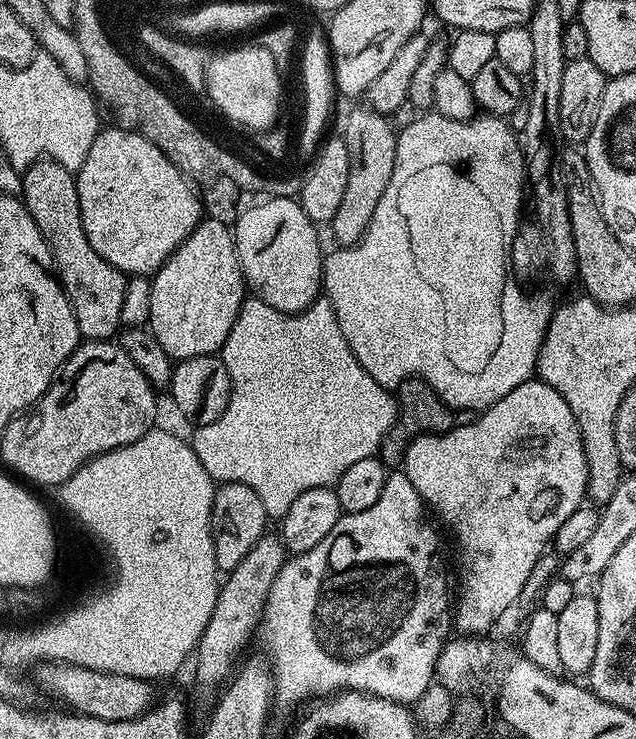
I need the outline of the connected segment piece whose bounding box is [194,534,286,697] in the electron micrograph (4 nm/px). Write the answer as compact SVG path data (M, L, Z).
M266 534L256 543L254 550L250 550L250 554L246 554L246 558L238 562L236 569L223 577L214 602L214 614L210 614L210 622L202 638L196 643L194 653L196 682L202 695L215 697L233 675L241 659L240 651L247 646L251 636L253 639L254 633L260 627L270 586L274 586L274 578L278 578L285 559L286 549L283 539L276 534L273 536Z

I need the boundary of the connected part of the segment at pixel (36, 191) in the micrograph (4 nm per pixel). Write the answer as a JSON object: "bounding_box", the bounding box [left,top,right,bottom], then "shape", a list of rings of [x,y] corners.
{"bounding_box":[22,160,128,341],"shape":[[[38,160],[23,173],[22,199],[52,251],[55,271],[74,310],[81,337],[85,341],[112,340],[122,328],[122,298],[128,280],[125,273],[110,266],[110,262],[90,246],[90,238],[86,238],[82,226],[75,175],[54,160]]]}

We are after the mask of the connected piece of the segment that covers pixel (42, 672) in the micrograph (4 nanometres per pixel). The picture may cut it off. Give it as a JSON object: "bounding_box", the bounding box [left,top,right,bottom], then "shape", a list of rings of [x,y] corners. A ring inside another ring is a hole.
{"bounding_box":[34,662,158,722],"shape":[[[40,662],[35,665],[34,680],[41,689],[53,692],[60,700],[69,704],[73,713],[93,716],[106,722],[133,720],[144,712],[149,712],[157,703],[158,695],[152,689],[153,681],[143,676],[114,674],[112,671],[90,670],[86,666],[61,664],[59,662]]]}

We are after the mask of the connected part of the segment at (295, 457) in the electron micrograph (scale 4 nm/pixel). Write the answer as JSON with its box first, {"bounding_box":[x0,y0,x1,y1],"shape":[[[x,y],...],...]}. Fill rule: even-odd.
{"bounding_box":[190,295,398,517],"shape":[[[249,295],[242,302],[242,306],[238,310],[238,318],[218,355],[226,366],[226,374],[230,374],[232,389],[228,405],[214,422],[201,424],[197,427],[190,443],[194,454],[198,454],[198,462],[202,462],[202,466],[206,466],[206,474],[210,474],[213,482],[217,485],[250,486],[250,490],[254,490],[254,494],[258,494],[258,498],[262,498],[262,506],[266,506],[269,517],[284,517],[286,510],[290,510],[294,498],[298,498],[298,494],[306,494],[306,490],[311,488],[332,488],[338,482],[338,478],[342,474],[346,474],[346,470],[350,470],[350,466],[354,466],[354,462],[362,462],[362,458],[376,456],[380,451],[380,443],[384,441],[384,436],[398,419],[395,395],[378,382],[374,382],[374,378],[370,378],[370,374],[366,374],[362,362],[358,362],[358,358],[354,358],[354,350],[350,350],[350,342],[346,342],[346,338],[342,335],[342,326],[338,326],[338,314],[334,314],[332,303],[326,298],[317,298],[306,310],[289,314],[274,310],[274,306],[262,302],[254,295]]]}

